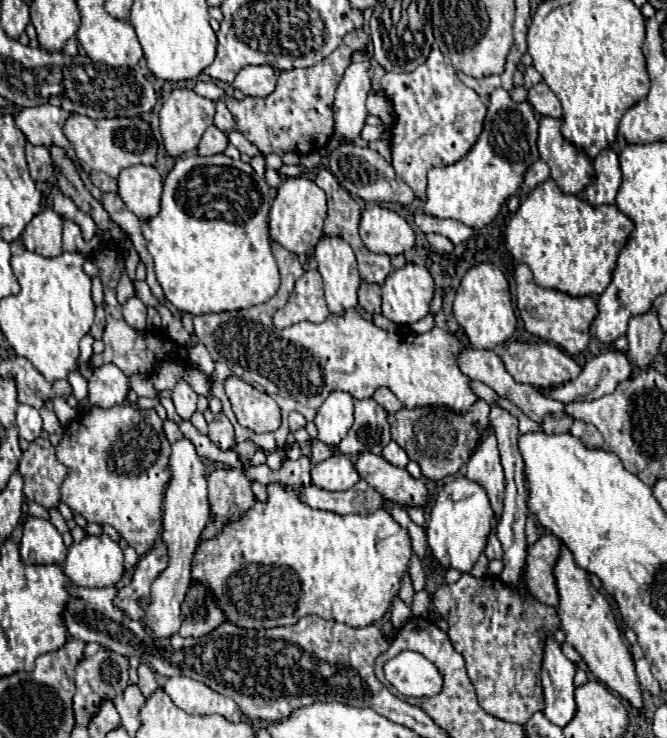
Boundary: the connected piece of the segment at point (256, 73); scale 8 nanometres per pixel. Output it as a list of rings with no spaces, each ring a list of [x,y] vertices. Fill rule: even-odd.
[[[249,66],[243,68],[233,86],[241,90],[245,96],[269,96],[275,90],[277,74],[269,66]]]

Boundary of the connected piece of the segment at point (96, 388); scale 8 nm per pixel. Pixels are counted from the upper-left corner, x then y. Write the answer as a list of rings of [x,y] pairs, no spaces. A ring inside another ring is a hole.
[[[105,364],[93,370],[93,376],[87,384],[87,398],[81,400],[81,408],[89,412],[91,408],[113,408],[115,404],[123,404],[129,390],[129,378],[115,366]]]

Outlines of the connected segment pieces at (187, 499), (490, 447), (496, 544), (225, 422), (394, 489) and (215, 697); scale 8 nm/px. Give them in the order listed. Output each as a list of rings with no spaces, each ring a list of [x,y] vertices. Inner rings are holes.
[[[179,440],[171,446],[171,482],[167,486],[167,496],[163,504],[163,534],[161,540],[167,546],[169,566],[155,578],[151,584],[149,602],[145,610],[145,626],[157,638],[169,638],[179,632],[181,626],[181,602],[191,584],[191,558],[197,546],[197,540],[209,520],[209,502],[207,502],[207,478],[203,460],[197,456],[195,446],[189,440]]]
[[[487,436],[483,444],[477,448],[477,452],[469,458],[465,466],[465,476],[471,482],[481,484],[481,488],[487,492],[491,500],[491,508],[495,512],[495,518],[501,518],[501,500],[505,496],[505,476],[501,472],[501,460],[497,450],[495,436]]]
[[[493,524],[493,530],[491,530],[491,534],[489,534],[489,540],[487,540],[485,556],[487,556],[489,560],[495,560],[495,558],[501,558],[501,556],[503,556],[503,550],[501,550],[501,542],[497,540],[497,534],[495,534],[495,524]]]
[[[219,412],[215,414],[215,420],[209,424],[209,438],[213,444],[217,444],[221,450],[229,450],[235,446],[235,434],[229,418]]]
[[[371,452],[357,454],[355,470],[385,500],[397,502],[401,506],[427,504],[427,486],[421,480],[411,478],[405,468],[397,468],[377,454]]]
[[[177,676],[169,678],[163,686],[163,690],[169,694],[175,706],[185,710],[187,714],[195,716],[209,716],[209,714],[221,714],[231,722],[241,720],[241,712],[233,700],[229,700],[223,694],[213,692],[209,686],[187,678],[187,676]]]

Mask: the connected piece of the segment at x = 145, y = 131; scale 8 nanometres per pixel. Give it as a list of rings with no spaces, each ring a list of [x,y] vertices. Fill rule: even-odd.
[[[71,114],[65,122],[65,136],[73,144],[83,170],[91,176],[93,184],[101,192],[117,192],[117,176],[123,168],[135,164],[153,166],[157,162],[157,140],[151,132],[149,122],[135,118],[111,118],[111,120],[91,120],[89,116]]]

